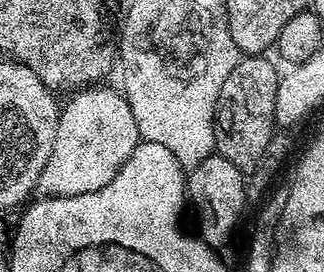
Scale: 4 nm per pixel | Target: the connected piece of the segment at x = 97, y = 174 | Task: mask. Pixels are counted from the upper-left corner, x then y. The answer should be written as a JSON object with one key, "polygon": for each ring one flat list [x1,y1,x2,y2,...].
{"polygon":[[105,85,80,89,76,98,62,107,53,152,39,177,40,195,64,198,105,188,139,145,141,137,133,108,120,91,118,94]]}

